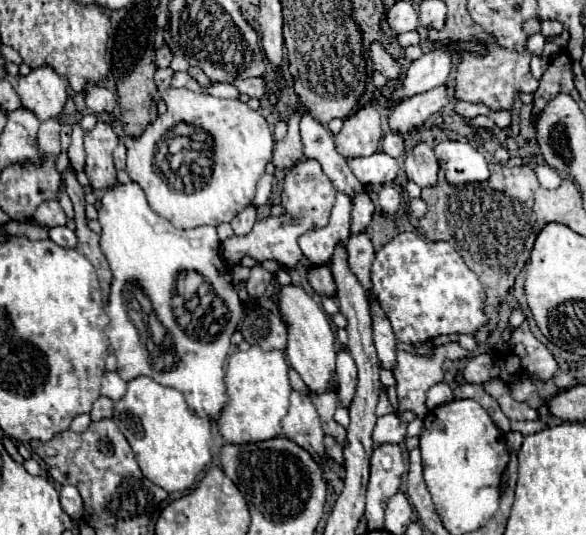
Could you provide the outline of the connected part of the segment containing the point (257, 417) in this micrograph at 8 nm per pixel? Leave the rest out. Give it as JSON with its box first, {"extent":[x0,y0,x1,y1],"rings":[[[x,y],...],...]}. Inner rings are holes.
{"extent":[218,345,290,443],"rings":[[[252,345],[248,351],[236,351],[226,367],[226,395],[228,401],[218,417],[218,429],[228,443],[266,441],[282,435],[282,419],[290,407],[290,379],[288,365],[282,351],[262,351]]]}

